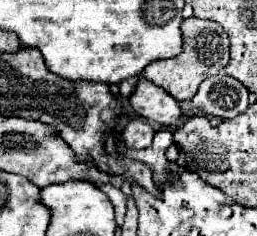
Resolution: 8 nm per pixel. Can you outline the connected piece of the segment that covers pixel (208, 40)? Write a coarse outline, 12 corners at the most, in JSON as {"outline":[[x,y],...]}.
{"outline":[[183,20],[183,52],[143,70],[177,102],[229,62],[217,22]]}

